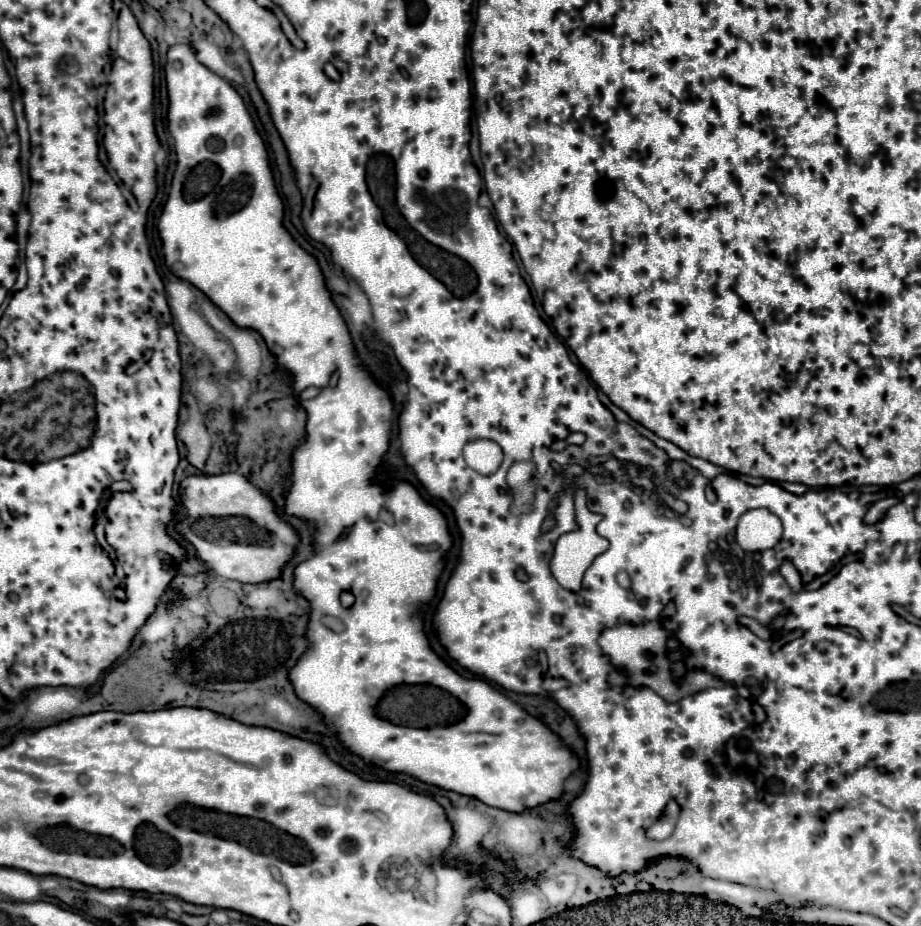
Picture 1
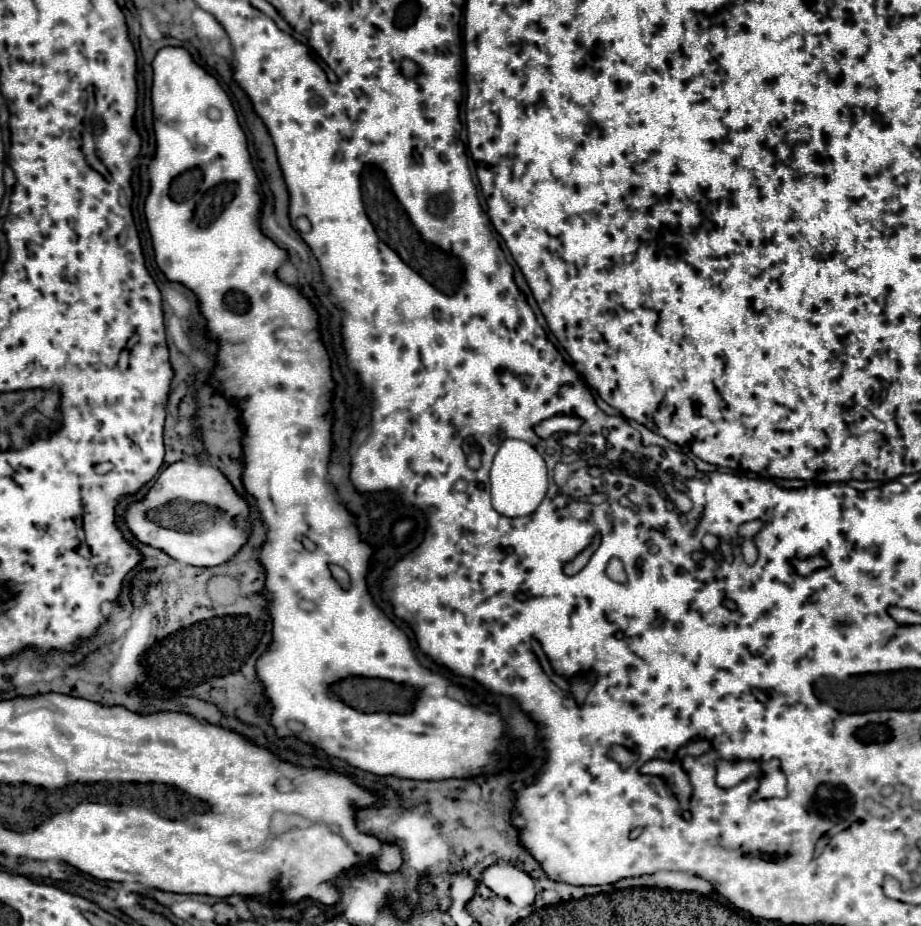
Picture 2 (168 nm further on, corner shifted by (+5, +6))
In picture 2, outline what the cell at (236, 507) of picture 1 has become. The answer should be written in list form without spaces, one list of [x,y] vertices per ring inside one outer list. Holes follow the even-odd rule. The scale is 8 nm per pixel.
[[[174,462],[160,472],[156,484],[150,488],[142,502],[134,502],[126,512],[126,524],[132,534],[154,548],[164,550],[174,560],[180,560],[198,568],[212,568],[234,558],[248,542],[252,534],[250,524],[250,504],[234,490],[234,486],[216,470],[214,464],[204,462]]]

